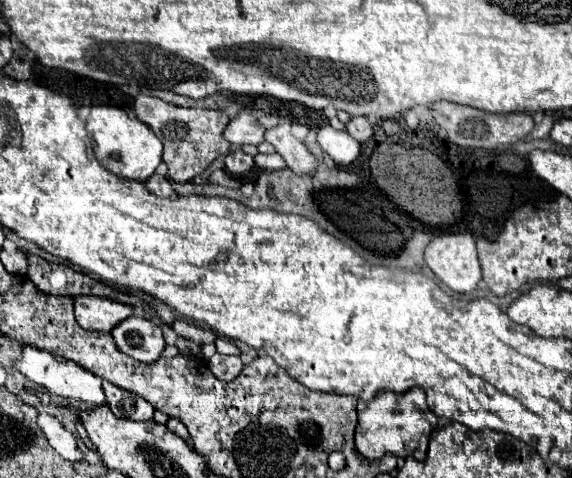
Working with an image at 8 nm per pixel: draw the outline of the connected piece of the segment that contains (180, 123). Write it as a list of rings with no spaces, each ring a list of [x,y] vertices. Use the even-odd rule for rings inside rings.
[[[140,94],[134,100],[136,116],[148,124],[164,144],[164,162],[168,166],[168,178],[174,182],[190,182],[202,174],[218,156],[228,154],[232,144],[224,138],[224,128],[230,118],[222,110],[198,110],[178,108],[160,98]]]

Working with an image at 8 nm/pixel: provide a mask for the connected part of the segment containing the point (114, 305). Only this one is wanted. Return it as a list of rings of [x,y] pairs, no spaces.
[[[78,296],[78,298],[74,298],[74,312],[76,312],[76,320],[82,328],[96,330],[96,332],[110,332],[122,320],[132,316],[134,310],[126,304],[120,304],[110,298]]]

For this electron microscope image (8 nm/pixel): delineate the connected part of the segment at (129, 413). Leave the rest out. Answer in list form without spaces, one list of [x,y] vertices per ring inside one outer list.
[[[102,382],[102,390],[106,394],[106,404],[108,408],[118,416],[118,418],[128,418],[128,420],[152,420],[154,406],[136,394],[122,390],[110,382]]]

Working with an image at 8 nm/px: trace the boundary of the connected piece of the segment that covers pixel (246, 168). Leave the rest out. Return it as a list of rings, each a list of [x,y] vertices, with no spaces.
[[[232,150],[226,156],[226,170],[234,176],[242,176],[254,168],[254,158],[244,154],[242,150]]]

